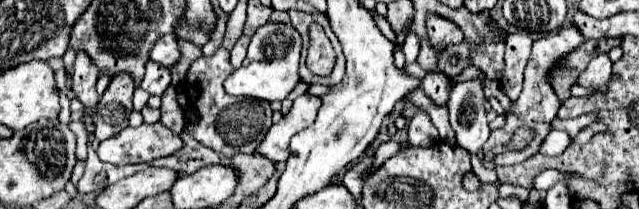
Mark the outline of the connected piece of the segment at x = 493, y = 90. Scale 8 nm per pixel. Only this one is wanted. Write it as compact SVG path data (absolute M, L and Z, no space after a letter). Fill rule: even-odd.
M485 79L483 82L483 89L484 95L487 99L496 97L500 104L503 105L503 109L505 109L505 111L511 111L511 107L513 107L513 101L506 96L505 91L500 86L498 81Z

